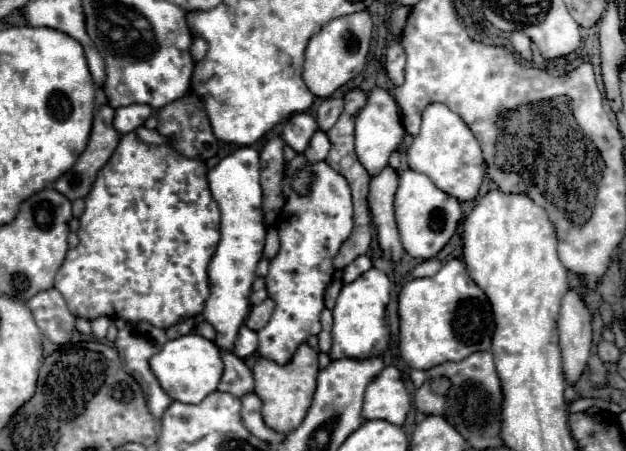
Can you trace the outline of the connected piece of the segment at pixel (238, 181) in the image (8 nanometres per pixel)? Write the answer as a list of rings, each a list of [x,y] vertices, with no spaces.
[[[251,146],[239,148],[225,156],[207,174],[209,188],[221,210],[221,240],[209,262],[209,286],[211,294],[203,306],[203,318],[215,328],[215,344],[225,350],[233,350],[237,330],[243,326],[249,314],[249,290],[255,280],[257,262],[263,256],[265,224],[261,214],[261,186],[259,186],[259,152]]]

